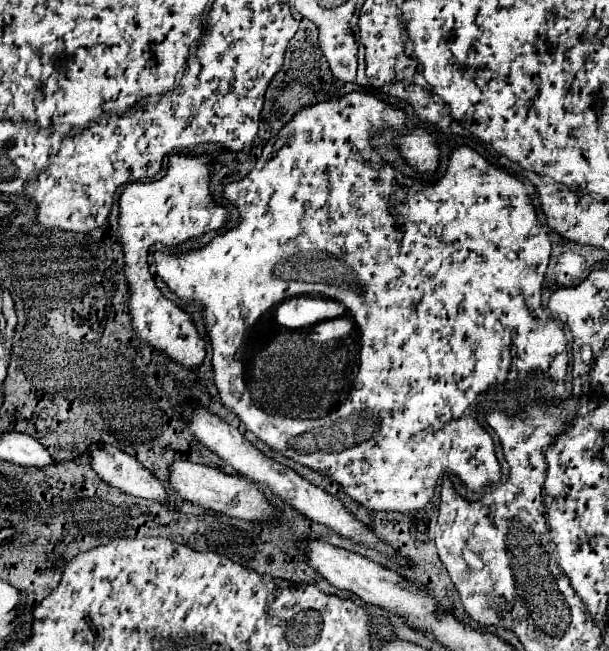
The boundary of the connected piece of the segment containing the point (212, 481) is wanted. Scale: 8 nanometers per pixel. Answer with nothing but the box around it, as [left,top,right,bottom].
[168,460,274,522]

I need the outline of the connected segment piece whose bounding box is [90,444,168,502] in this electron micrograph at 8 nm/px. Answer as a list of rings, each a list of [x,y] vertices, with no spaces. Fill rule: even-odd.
[[[92,444],[90,460],[94,472],[110,486],[138,498],[166,502],[162,484],[136,458],[112,444]]]

